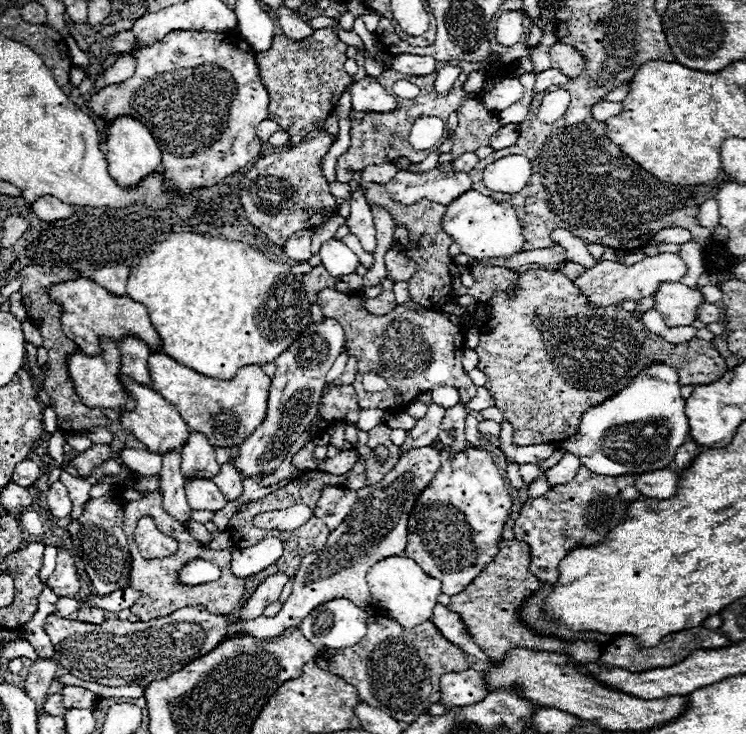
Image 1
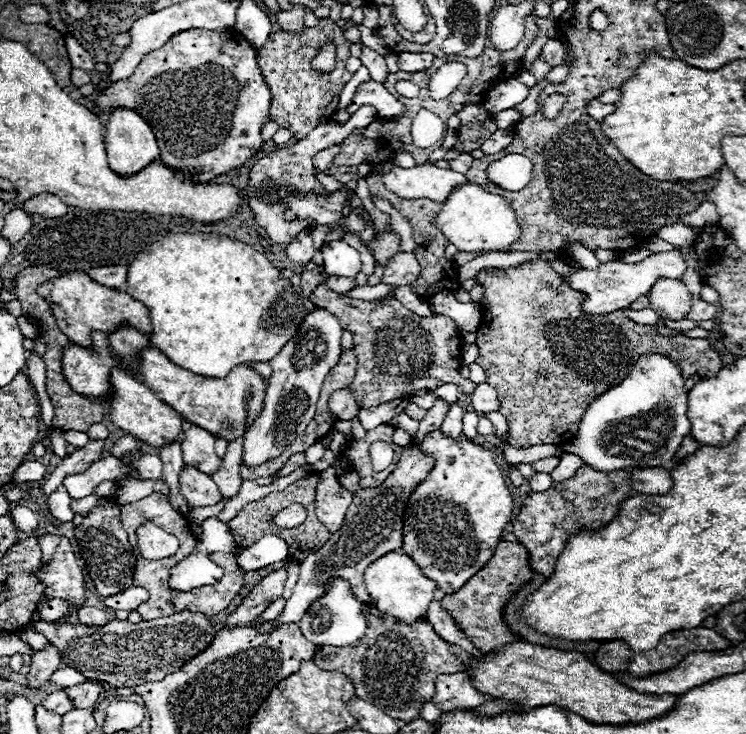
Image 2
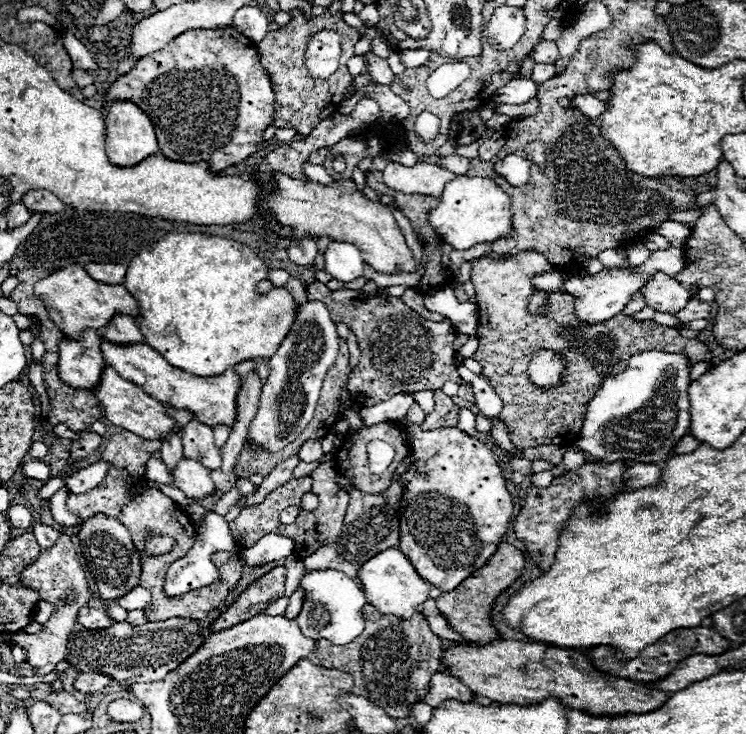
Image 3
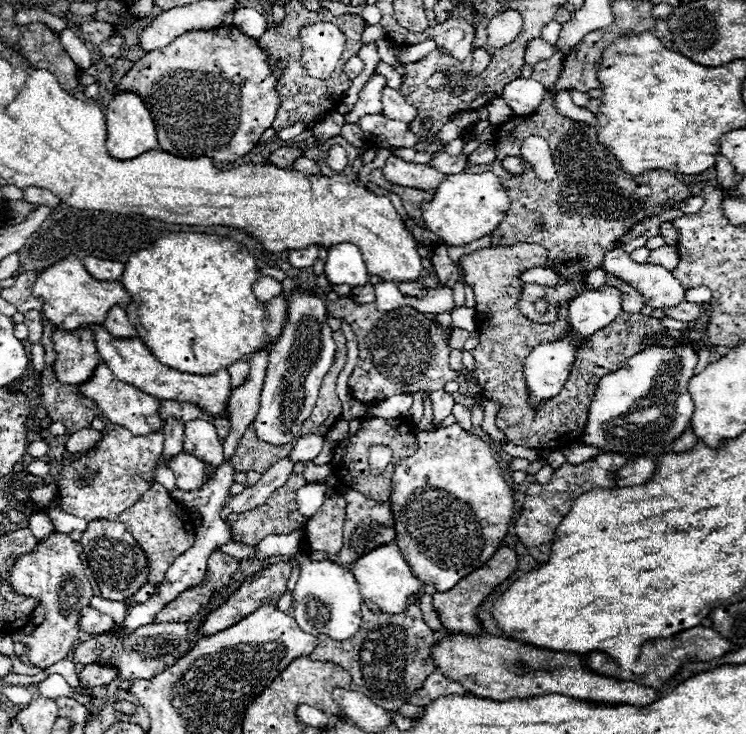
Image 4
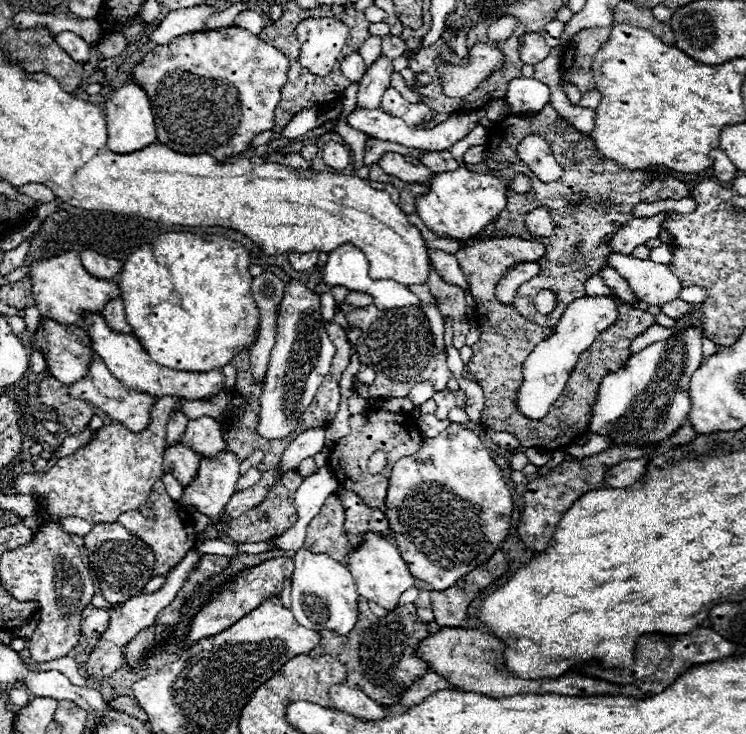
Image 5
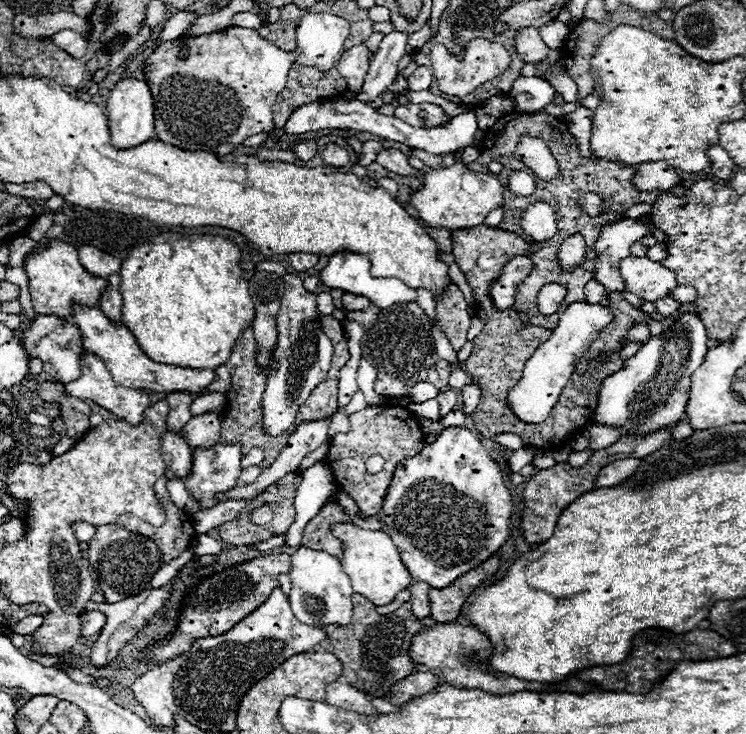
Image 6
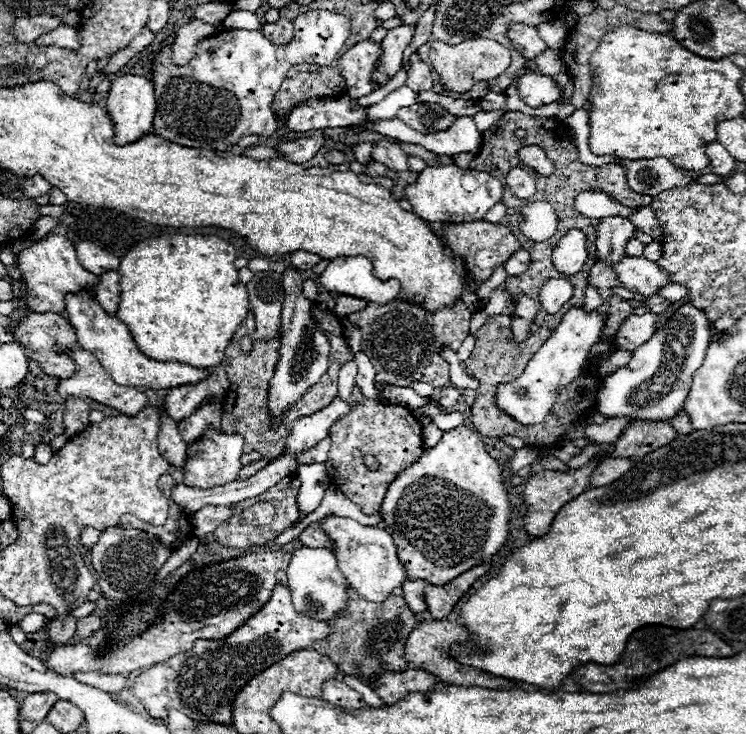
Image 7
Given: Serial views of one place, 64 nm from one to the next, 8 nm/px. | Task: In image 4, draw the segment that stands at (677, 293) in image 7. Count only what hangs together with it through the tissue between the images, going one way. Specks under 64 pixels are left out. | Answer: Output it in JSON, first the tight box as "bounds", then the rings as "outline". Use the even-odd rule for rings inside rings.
{"bounds":[684,286,712,304],"outline":[[[696,286],[684,292],[684,300],[686,302],[696,302],[696,304],[706,304],[712,300],[712,292],[706,290],[704,286]]]}

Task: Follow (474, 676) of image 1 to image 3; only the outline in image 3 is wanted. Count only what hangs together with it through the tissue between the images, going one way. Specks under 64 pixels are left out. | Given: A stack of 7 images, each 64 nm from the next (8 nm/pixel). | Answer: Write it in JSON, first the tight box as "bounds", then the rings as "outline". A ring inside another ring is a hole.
{"bounds":[422,672,476,708],"outline":[[[444,672],[434,674],[430,678],[430,692],[422,698],[422,702],[426,702],[426,704],[430,704],[430,706],[436,708],[440,702],[444,702],[448,698],[456,698],[456,700],[462,700],[462,702],[476,700],[474,692],[468,690],[458,678],[448,676]]]}

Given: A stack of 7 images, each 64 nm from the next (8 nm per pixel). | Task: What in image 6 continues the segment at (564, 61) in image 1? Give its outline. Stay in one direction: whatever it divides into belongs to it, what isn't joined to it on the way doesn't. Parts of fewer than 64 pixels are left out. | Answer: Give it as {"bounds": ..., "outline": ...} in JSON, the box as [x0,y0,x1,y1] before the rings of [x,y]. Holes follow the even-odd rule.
{"bounds":[514,26,548,64],"outline":[[[530,26],[520,28],[516,32],[514,44],[516,44],[518,56],[522,56],[522,60],[528,62],[528,64],[536,64],[536,62],[540,62],[542,58],[548,56],[548,46],[542,42],[538,30],[534,30]]]}

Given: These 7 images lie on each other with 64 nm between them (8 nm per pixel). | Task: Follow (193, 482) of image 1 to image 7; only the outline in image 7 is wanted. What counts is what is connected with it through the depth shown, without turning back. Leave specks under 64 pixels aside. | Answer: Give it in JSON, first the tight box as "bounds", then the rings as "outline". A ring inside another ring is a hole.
{"bounds":[158,412,186,468],"outline":[[[162,412],[160,414],[160,434],[158,434],[158,448],[160,454],[174,466],[174,468],[182,468],[186,462],[186,442],[182,438],[182,434],[176,428],[176,422]]]}

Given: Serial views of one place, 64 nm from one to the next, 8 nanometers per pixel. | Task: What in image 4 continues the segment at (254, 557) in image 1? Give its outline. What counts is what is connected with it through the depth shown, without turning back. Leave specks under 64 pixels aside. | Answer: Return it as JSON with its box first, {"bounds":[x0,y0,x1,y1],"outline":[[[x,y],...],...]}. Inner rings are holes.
{"bounds":[256,528,304,558],"outline":[[[298,528],[286,536],[266,536],[256,550],[256,558],[268,556],[290,556],[300,550],[300,540],[304,538],[304,528]]]}

